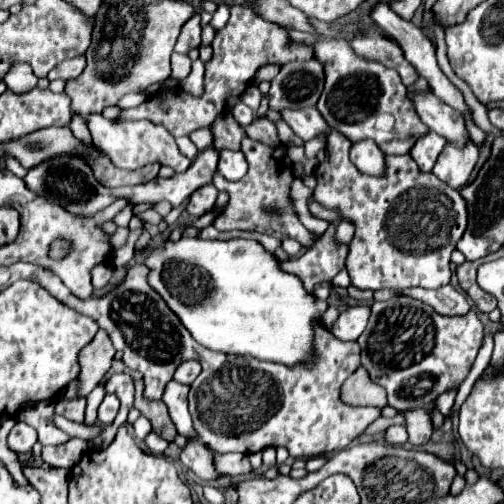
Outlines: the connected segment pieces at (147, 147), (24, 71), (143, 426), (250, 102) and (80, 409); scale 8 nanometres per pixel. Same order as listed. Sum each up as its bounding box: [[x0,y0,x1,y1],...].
[[87,114,191,172],[3,62,37,92],[133,416,151,440],[241,84,261,110],[57,398,85,422]]

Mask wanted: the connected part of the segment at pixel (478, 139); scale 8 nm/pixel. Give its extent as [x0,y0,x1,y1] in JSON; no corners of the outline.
[464,112,487,149]

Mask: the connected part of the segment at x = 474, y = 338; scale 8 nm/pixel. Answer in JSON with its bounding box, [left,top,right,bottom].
[357,296,483,412]

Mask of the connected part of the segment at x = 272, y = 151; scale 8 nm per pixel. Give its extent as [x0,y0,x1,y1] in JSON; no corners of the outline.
[213,136,315,246]

